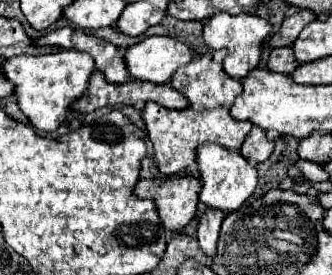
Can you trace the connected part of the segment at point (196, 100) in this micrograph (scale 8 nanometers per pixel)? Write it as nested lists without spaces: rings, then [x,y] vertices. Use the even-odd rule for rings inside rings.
[[[225,50],[207,52],[203,56],[193,58],[189,64],[181,66],[173,74],[169,84],[189,100],[189,106],[185,110],[169,110],[153,102],[145,104],[141,118],[147,126],[149,140],[153,142],[153,152],[155,152],[153,158],[161,174],[171,176],[193,164],[195,162],[193,150],[197,150],[197,146],[205,142],[213,142],[229,150],[239,150],[241,142],[245,140],[245,134],[249,134],[253,126],[251,122],[237,122],[229,116],[229,106],[233,104],[235,96],[241,94],[241,82],[233,80],[223,72],[221,68],[223,58],[225,58]]]

